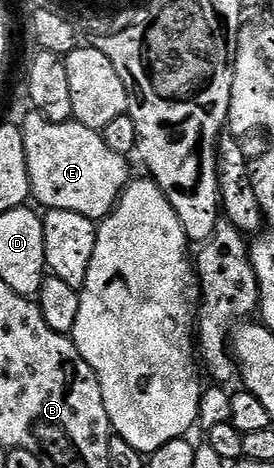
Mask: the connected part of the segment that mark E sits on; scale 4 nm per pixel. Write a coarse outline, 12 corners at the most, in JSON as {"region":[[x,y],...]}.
{"region":[[74,121],[21,123],[34,202],[106,219],[128,160]]}

